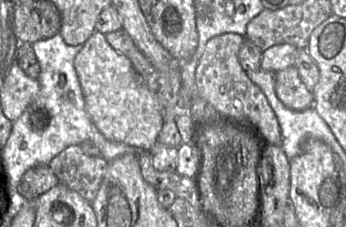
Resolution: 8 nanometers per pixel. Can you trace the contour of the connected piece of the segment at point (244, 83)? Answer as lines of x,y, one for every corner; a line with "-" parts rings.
225,33
207,42
195,73
196,95
208,102
215,112
249,119
259,127
268,143
282,147
281,130
273,109
239,63
238,54
244,40
239,34

